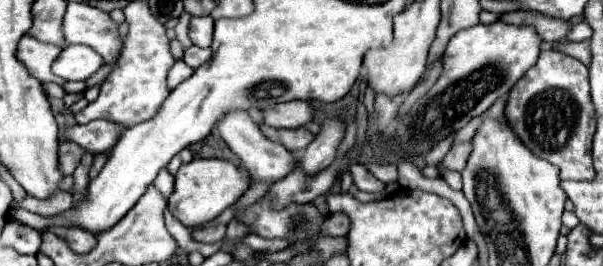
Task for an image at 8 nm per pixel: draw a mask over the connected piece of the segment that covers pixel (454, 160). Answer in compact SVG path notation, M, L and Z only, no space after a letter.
M462 142L462 144L456 144L450 148L450 152L444 156L444 160L440 162L440 168L438 168L438 178L442 178L444 170L462 170L468 156L470 156L470 150L472 150L472 144L470 142Z

